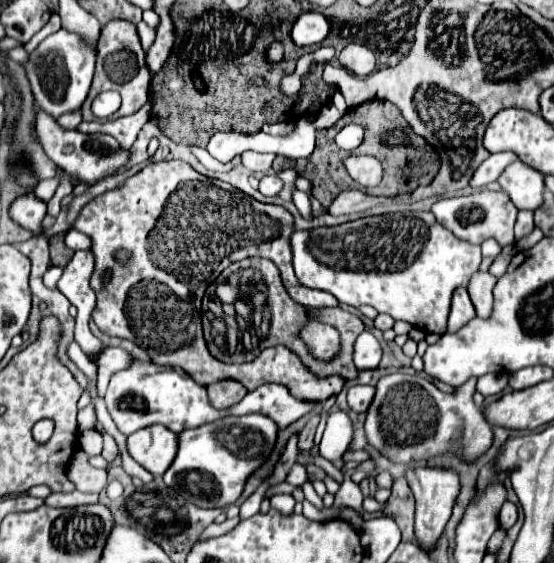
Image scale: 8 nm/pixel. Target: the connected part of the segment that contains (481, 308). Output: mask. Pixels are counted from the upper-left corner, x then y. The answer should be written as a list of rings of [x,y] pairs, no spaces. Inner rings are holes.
[[[474,273],[472,279],[470,279],[470,285],[468,285],[468,293],[470,293],[470,299],[476,307],[476,315],[480,319],[488,319],[490,317],[490,311],[492,311],[492,289],[494,289],[494,283],[498,279],[490,273]]]

